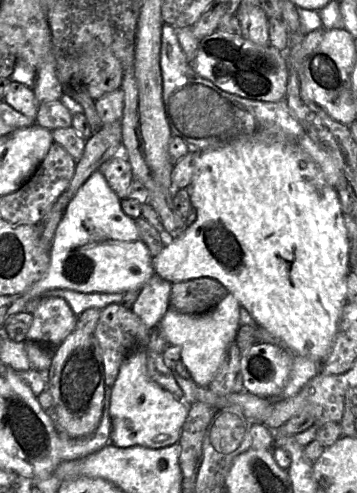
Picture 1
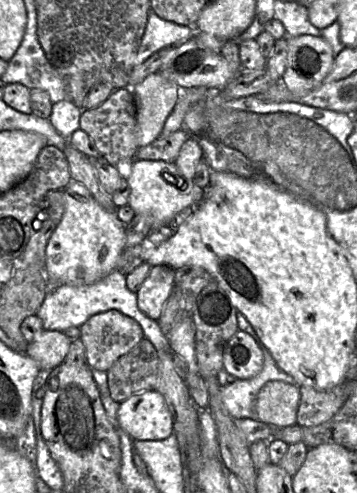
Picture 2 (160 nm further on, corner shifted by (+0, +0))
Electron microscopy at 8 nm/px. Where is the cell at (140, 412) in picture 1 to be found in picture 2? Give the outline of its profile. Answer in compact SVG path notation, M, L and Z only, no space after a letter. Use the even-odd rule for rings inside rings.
M147 390L120 403L119 427L133 440L163 440L173 433L172 414L161 393Z

